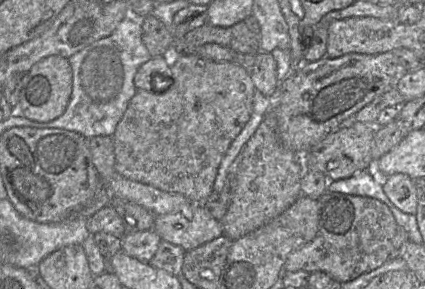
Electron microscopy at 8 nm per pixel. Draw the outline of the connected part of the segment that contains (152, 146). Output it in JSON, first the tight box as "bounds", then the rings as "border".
{"bounds":[112,54,255,203],"border":[[[197,54],[172,55],[172,87],[164,94],[138,90],[112,136],[116,172],[125,178],[179,193],[191,203],[214,197],[214,182],[220,163],[253,111],[255,85],[250,69],[235,63],[215,62]]]}

